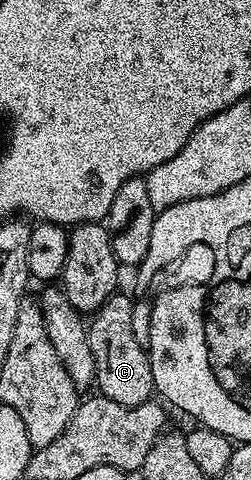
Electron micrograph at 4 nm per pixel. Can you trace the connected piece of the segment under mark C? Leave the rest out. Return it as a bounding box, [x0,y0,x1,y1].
[89,291,155,407]

